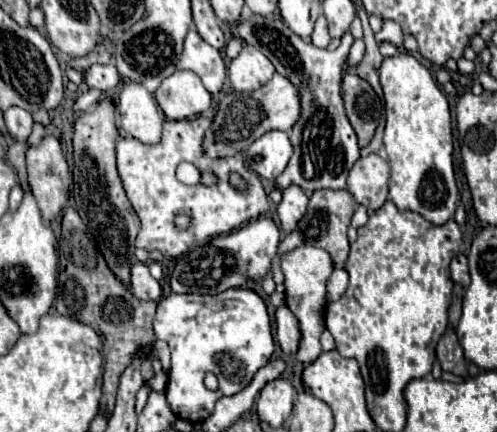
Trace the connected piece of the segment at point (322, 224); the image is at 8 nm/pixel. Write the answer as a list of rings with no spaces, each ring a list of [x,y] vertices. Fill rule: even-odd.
[[[318,189],[318,191],[314,191],[314,195],[310,197],[306,215],[298,221],[298,227],[282,239],[278,255],[272,261],[272,277],[274,277],[274,281],[278,285],[284,281],[282,273],[280,273],[280,255],[288,253],[288,249],[300,247],[300,245],[322,247],[322,249],[326,249],[330,253],[330,257],[334,261],[334,267],[344,267],[344,263],[348,259],[348,251],[350,251],[350,245],[348,245],[348,239],[346,239],[346,231],[350,227],[350,219],[354,215],[356,207],[358,205],[356,205],[354,197],[346,189],[342,189],[342,191],[332,191],[332,189]]]

